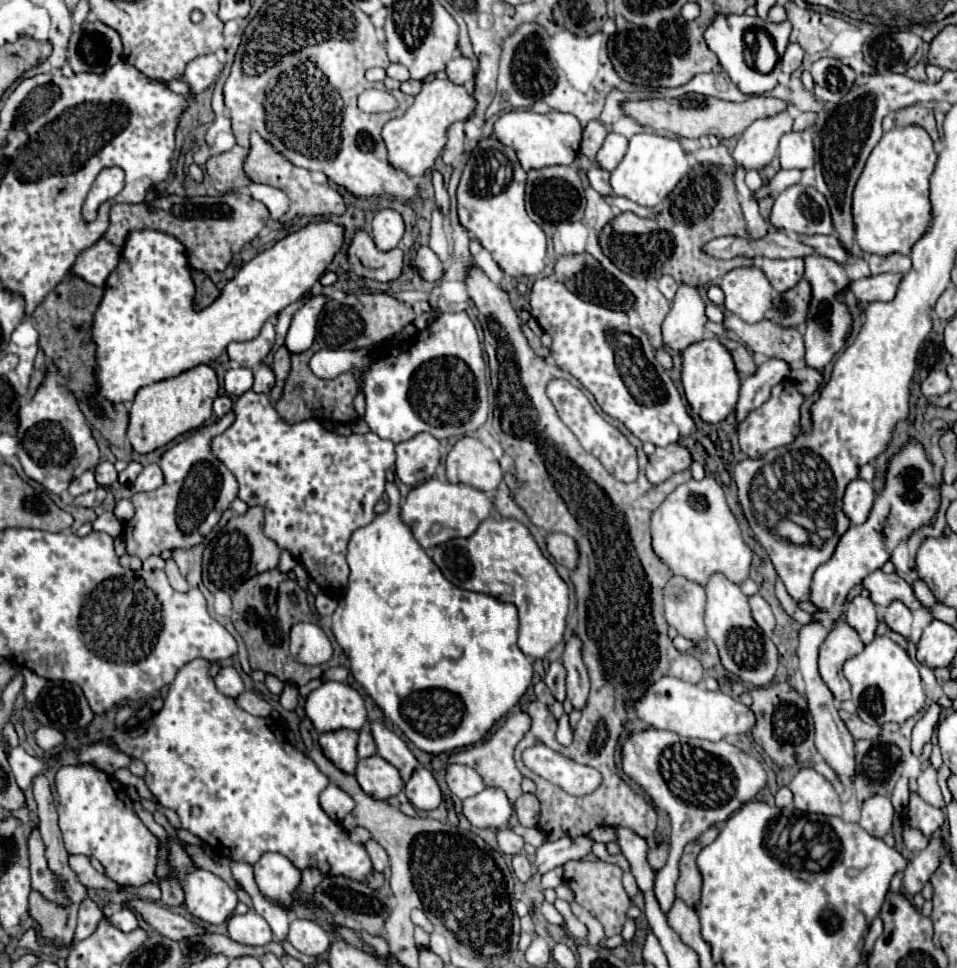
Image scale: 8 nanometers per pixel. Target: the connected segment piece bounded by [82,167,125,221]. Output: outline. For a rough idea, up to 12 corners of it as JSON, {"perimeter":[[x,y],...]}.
{"perimeter":[[104,169],[88,193],[82,215],[93,221],[99,206],[123,188],[125,174]]}

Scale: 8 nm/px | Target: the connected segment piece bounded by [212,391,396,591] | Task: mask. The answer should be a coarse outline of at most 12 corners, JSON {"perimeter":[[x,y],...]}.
{"perimeter":[[246,391],[212,441],[264,533],[348,583],[394,443],[288,425]]}

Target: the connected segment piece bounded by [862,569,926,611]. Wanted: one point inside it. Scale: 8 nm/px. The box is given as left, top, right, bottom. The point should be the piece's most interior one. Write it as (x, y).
(883, 588)

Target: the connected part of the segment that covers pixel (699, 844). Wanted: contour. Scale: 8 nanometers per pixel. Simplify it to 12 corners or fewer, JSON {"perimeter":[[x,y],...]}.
{"perimeter":[[708,827],[684,847],[676,897],[688,907],[700,901],[702,877],[696,855],[718,835]]}

